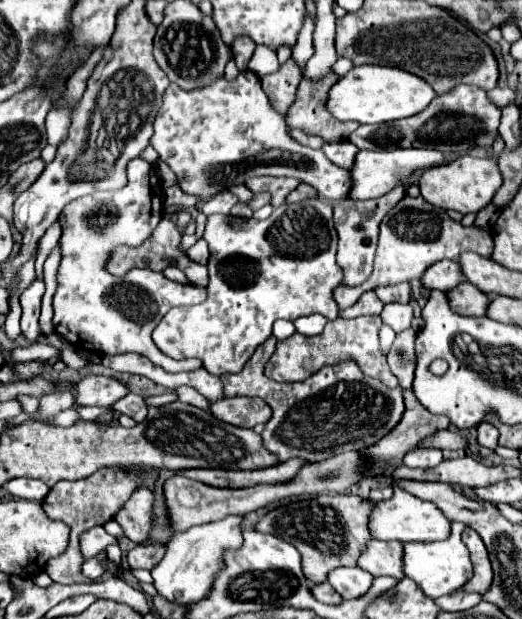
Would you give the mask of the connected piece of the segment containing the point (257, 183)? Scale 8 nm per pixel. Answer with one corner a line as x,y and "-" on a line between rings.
252,177
250,181
246,181
246,187
254,193
270,191
272,207
282,205
286,195
294,191
298,185
300,185
300,179
294,179
294,177

